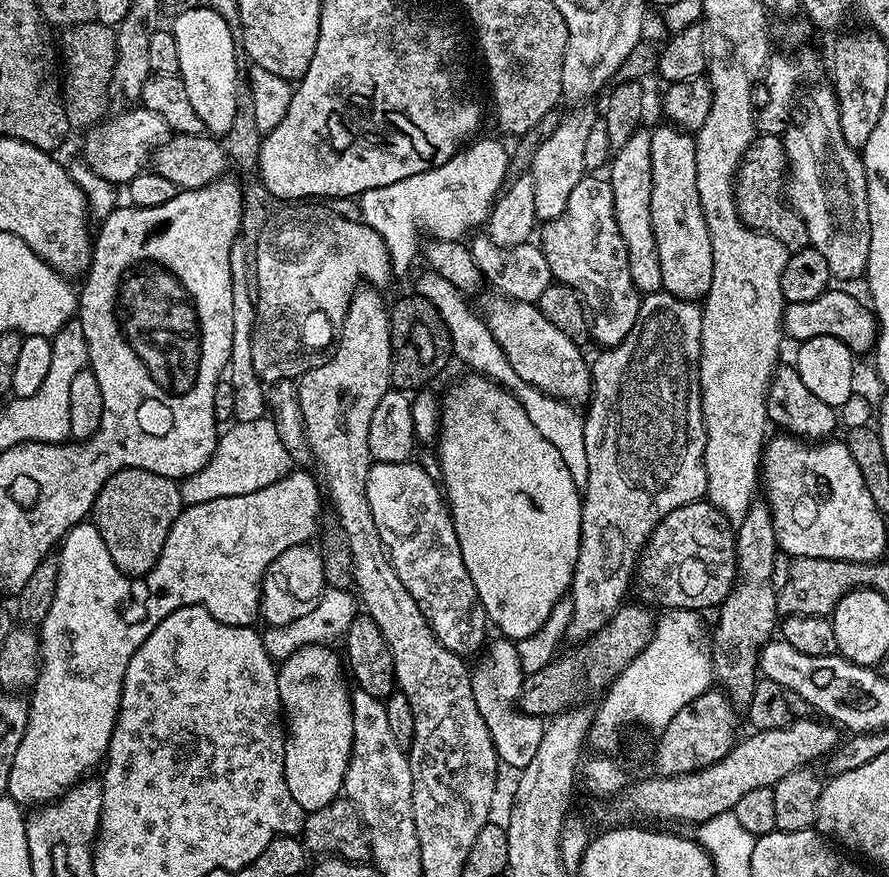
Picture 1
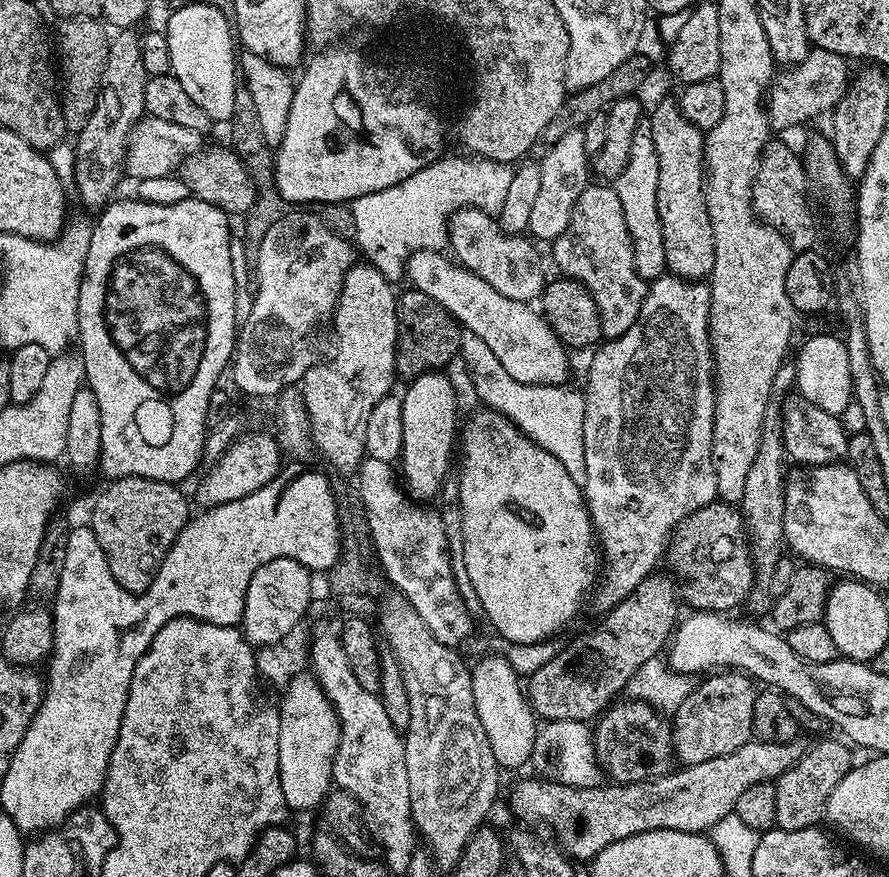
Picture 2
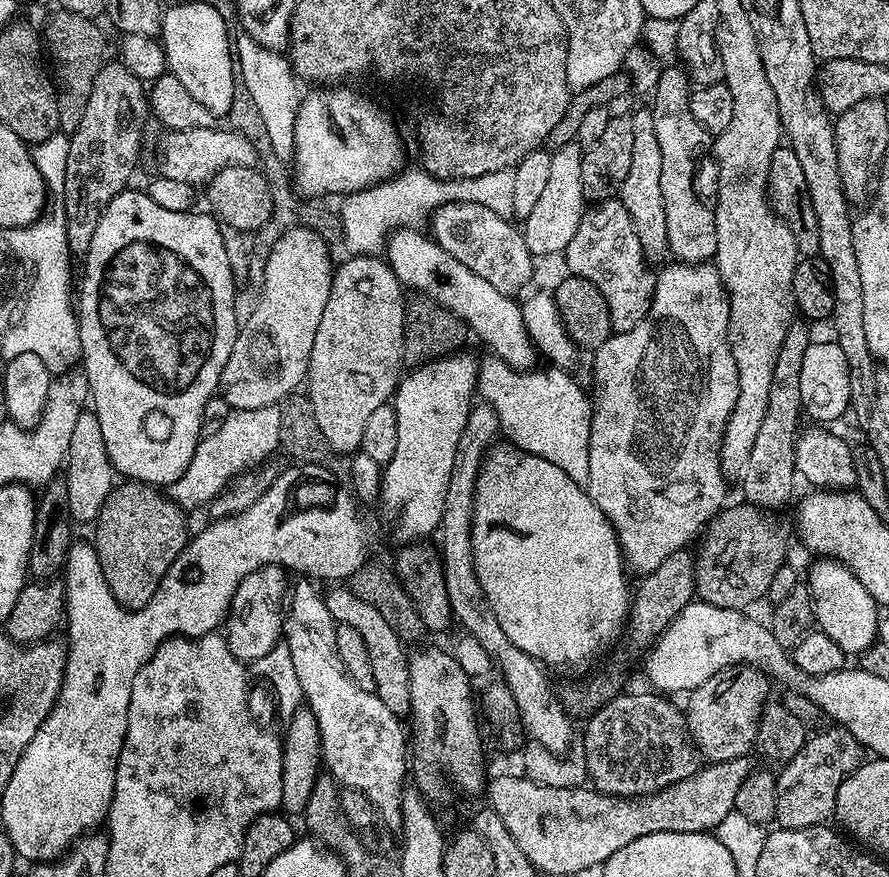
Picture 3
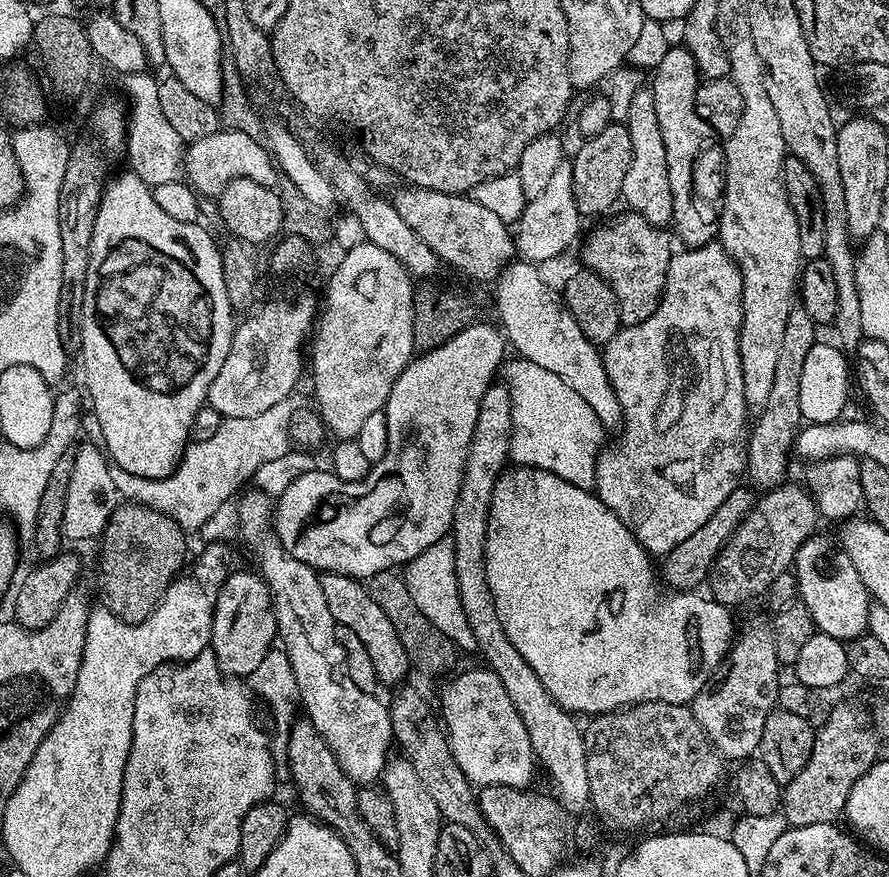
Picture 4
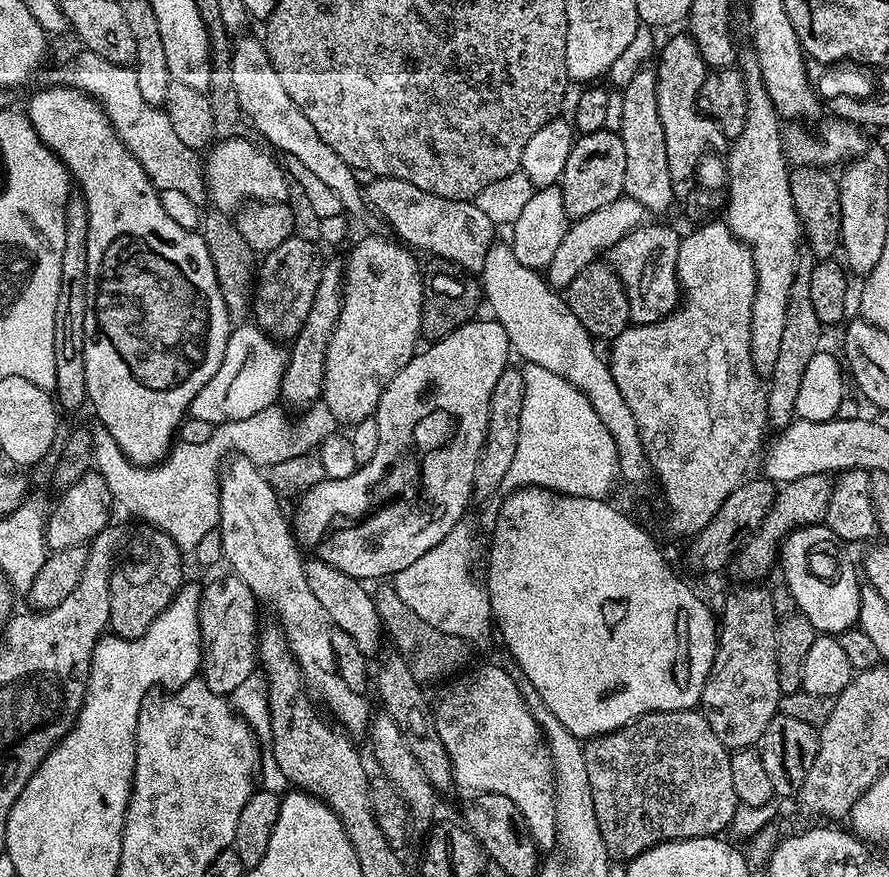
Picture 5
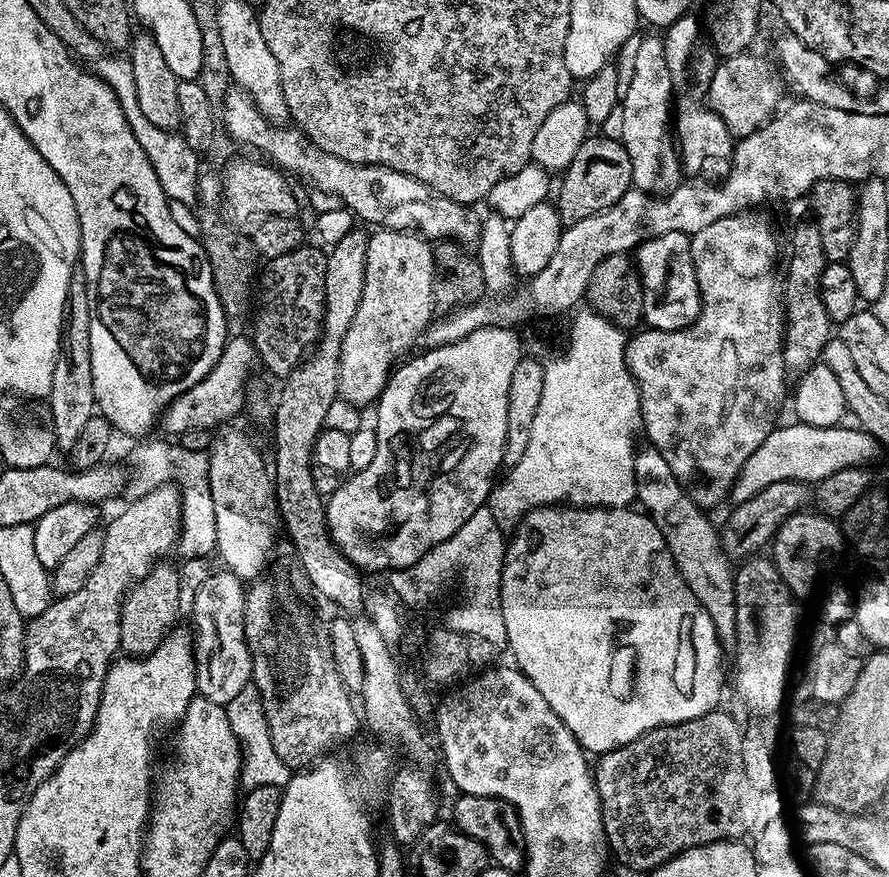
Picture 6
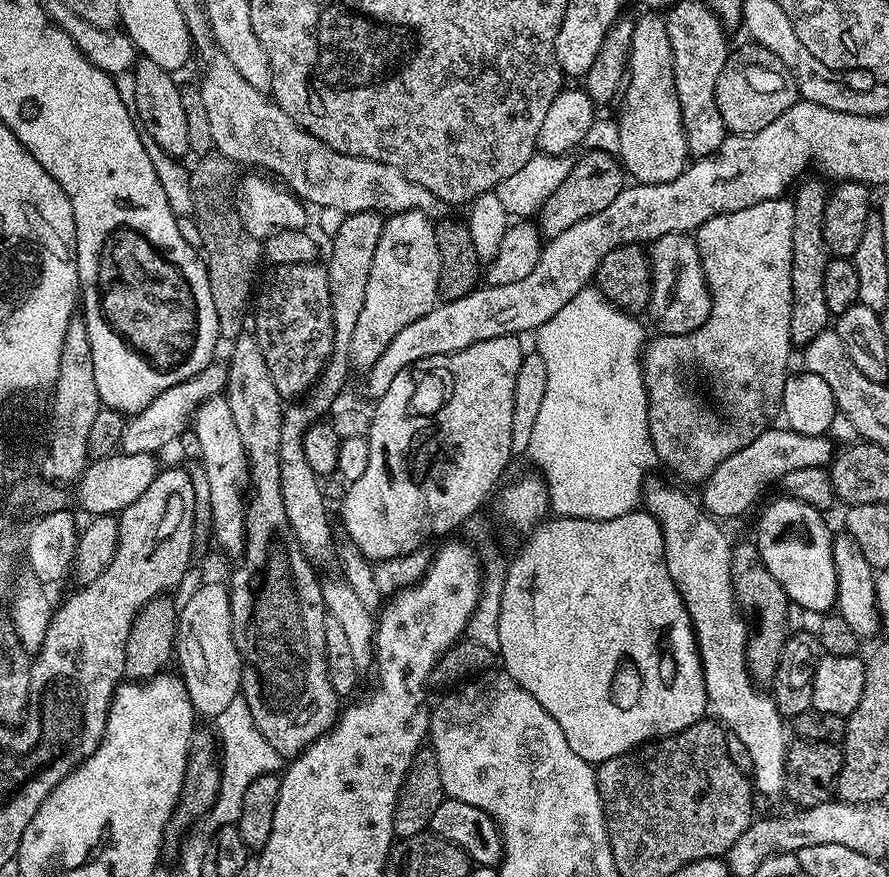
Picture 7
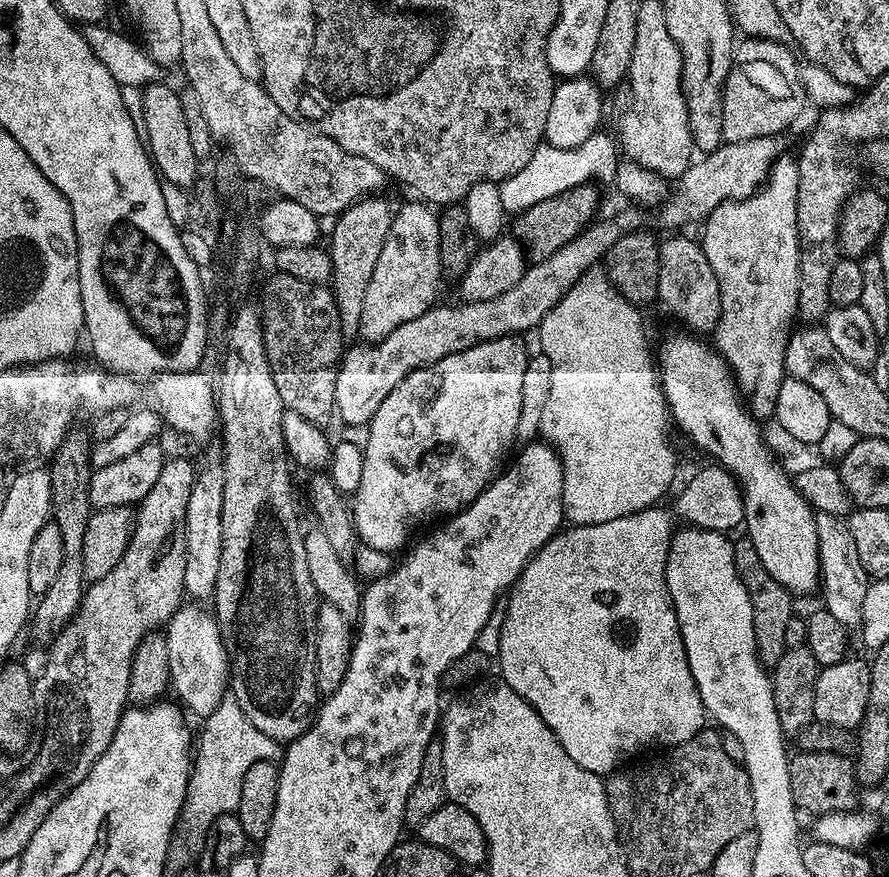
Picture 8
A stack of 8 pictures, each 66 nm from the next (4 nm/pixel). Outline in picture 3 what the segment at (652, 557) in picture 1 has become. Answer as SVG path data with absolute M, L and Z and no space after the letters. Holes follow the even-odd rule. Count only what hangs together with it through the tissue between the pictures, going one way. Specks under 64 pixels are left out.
M739 502L731 508L725 506L708 521L699 541L700 552L696 557L696 596L710 606L748 610L755 600L763 601L770 590L770 582L778 568L789 559L788 543L794 540L794 532L779 520L777 513L772 510L755 508L753 504Z

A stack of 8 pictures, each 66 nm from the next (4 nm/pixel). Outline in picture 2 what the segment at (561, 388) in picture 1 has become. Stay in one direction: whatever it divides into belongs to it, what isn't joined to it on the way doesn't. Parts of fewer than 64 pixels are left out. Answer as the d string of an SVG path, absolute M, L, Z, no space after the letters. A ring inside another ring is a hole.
M418 250L414 253L408 259L406 280L422 294L430 294L434 302L442 305L460 323L461 329L478 334L494 358L502 362L510 378L518 378L523 384L569 383L569 349L531 303L498 294L490 282L482 282L478 274L454 262L453 257L443 251Z

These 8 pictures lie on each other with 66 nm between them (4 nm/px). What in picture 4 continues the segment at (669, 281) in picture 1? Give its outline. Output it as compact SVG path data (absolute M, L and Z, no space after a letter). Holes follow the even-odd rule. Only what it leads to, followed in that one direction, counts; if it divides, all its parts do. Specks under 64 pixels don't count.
M669 46L662 62L650 76L650 91L654 98L654 114L658 118L658 126L662 133L662 142L666 146L666 178L670 178L670 198L674 198L671 227L676 228L674 236L681 240L684 248L701 248L703 244L711 244L718 236L718 220L715 215L706 216L696 205L696 196L692 193L692 183L696 180L696 159L703 154L704 148L717 139L716 131L704 121L702 114L696 109L696 91L702 83L702 77L690 50L683 46Z

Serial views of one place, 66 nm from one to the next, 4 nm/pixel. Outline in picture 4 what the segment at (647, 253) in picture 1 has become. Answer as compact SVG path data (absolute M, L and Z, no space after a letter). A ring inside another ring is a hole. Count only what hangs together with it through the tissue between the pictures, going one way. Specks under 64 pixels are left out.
M647 87L640 88L638 94L630 98L630 114L626 123L630 130L632 157L630 170L626 170L626 178L622 178L620 195L631 211L656 228L664 228L671 225L674 198L670 198L670 178L666 178L666 146L654 114L654 98Z

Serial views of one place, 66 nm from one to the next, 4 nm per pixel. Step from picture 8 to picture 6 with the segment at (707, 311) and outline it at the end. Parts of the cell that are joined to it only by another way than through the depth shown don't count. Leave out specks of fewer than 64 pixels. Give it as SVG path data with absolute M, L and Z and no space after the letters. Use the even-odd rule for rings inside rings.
M671 232L670 234L658 234L658 238L650 238L640 243L640 247L634 252L634 271L639 279L640 287L644 289L642 298L642 320L648 328L657 328L673 332L690 326L698 318L700 313L700 291L694 274L694 262L690 254L692 245L689 233Z

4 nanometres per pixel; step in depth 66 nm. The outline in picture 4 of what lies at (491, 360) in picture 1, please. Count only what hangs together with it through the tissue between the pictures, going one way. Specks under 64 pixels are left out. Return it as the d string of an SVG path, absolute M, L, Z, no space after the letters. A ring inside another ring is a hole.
M509 359L503 365L502 380L508 385L512 403L511 463L541 468L574 486L591 489L596 482L596 460L606 444L606 429L598 422L598 414L558 374L550 374L529 360Z

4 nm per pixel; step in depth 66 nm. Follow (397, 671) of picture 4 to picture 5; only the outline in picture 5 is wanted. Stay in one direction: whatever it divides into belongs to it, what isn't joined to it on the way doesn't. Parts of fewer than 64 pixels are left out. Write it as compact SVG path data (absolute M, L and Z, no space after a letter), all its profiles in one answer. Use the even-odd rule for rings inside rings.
M305 559L304 569L306 570L306 582L310 582L310 590L314 590L318 602L322 602L333 625L346 630L346 634L350 634L350 638L358 642L358 650L362 650L365 656L375 658L380 652L380 643L385 643L386 633L373 594L371 595L364 589L367 587L361 581L356 580L350 574L342 574L342 570L330 566L322 559Z

